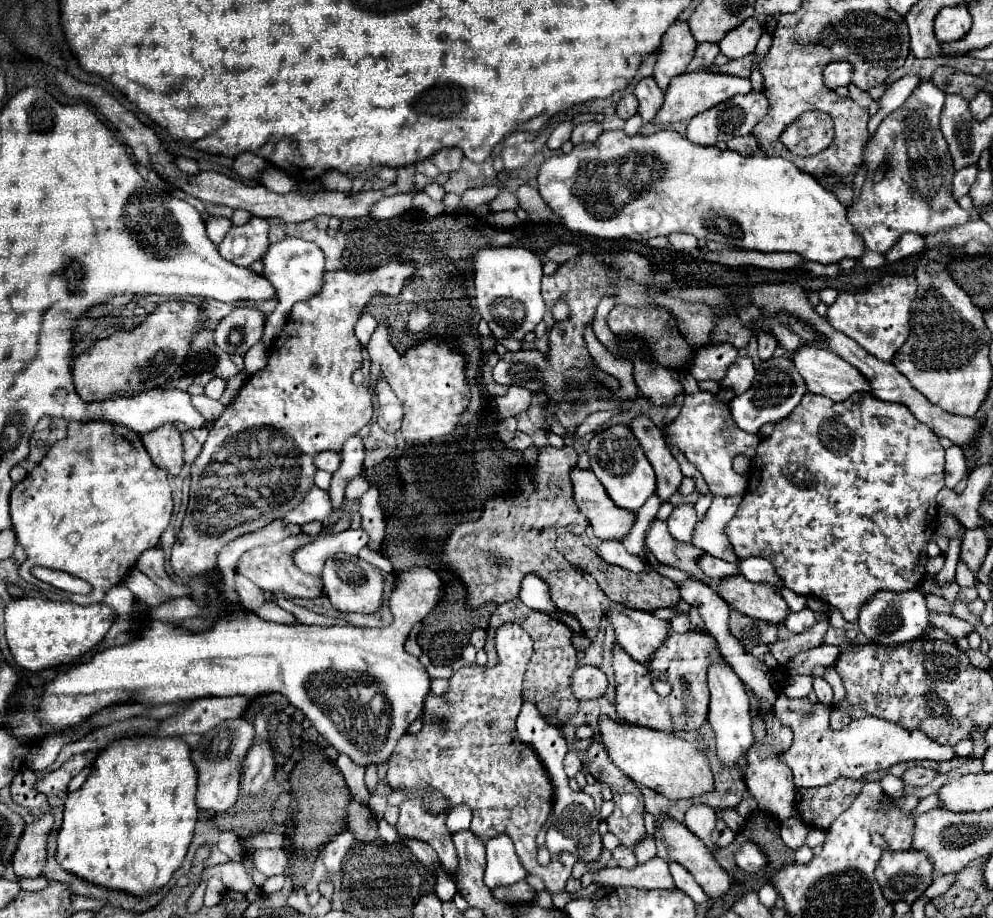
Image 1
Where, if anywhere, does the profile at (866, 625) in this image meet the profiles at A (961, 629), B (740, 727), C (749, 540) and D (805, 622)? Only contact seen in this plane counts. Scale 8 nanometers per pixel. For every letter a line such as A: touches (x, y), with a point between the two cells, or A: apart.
A: touches (929, 620)
B: apart
C: touches (882, 591)
D: apart

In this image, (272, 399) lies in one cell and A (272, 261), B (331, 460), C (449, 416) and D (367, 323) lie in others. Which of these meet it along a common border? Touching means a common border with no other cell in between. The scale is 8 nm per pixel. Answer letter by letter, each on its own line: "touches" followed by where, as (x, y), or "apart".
A: touches (304, 300)
B: touches (320, 452)
C: touches (371, 398)
D: touches (354, 330)

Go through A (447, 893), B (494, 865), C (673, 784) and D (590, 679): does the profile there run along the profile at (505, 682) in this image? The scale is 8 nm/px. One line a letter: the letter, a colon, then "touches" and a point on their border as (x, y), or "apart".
A: touches (446, 869)
B: touches (514, 848)
C: apart
D: apart

